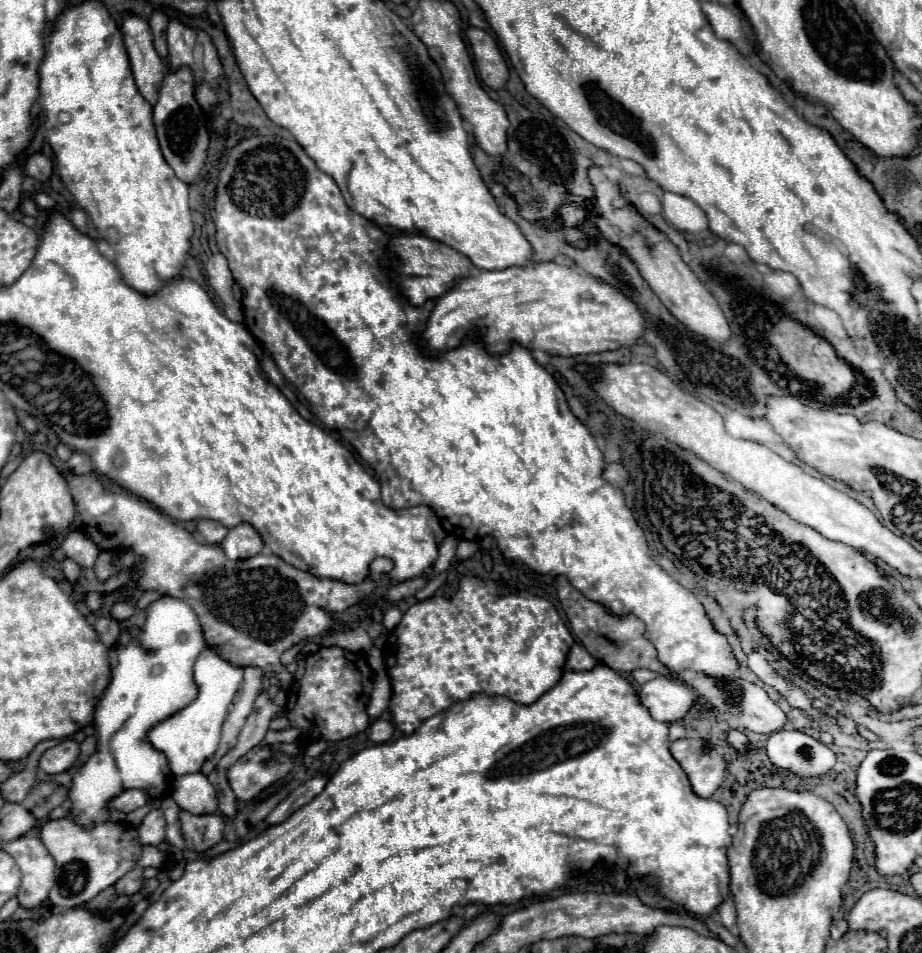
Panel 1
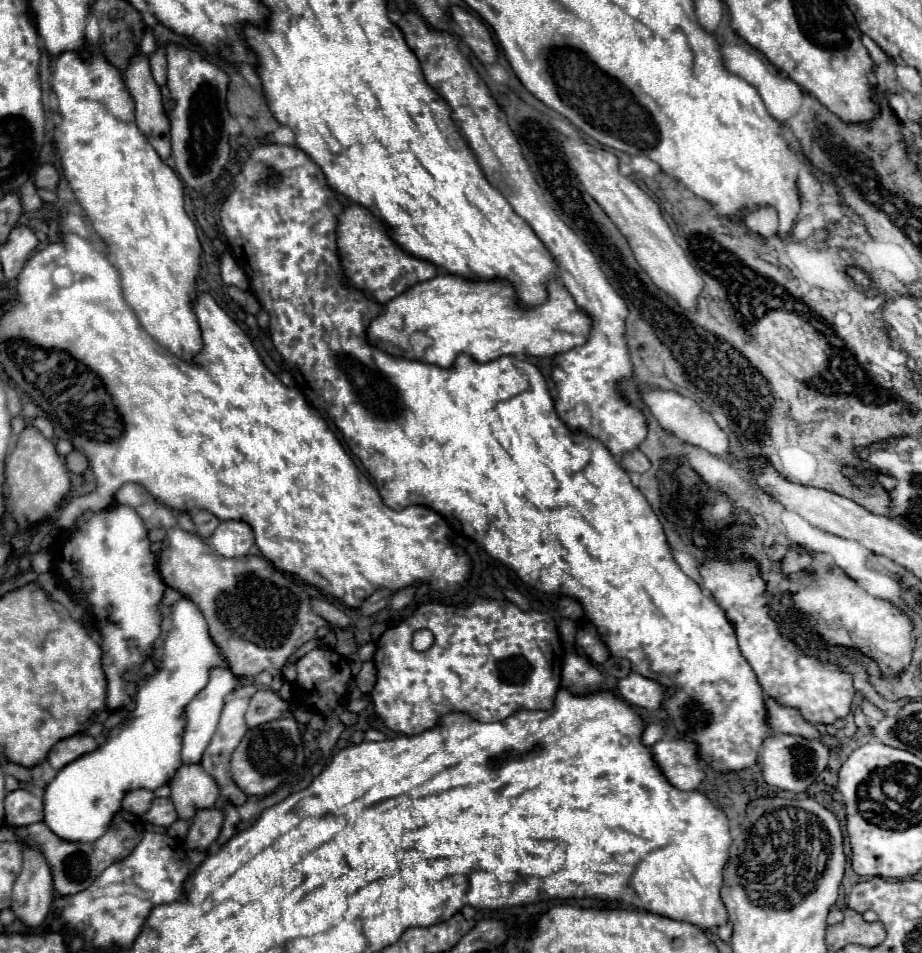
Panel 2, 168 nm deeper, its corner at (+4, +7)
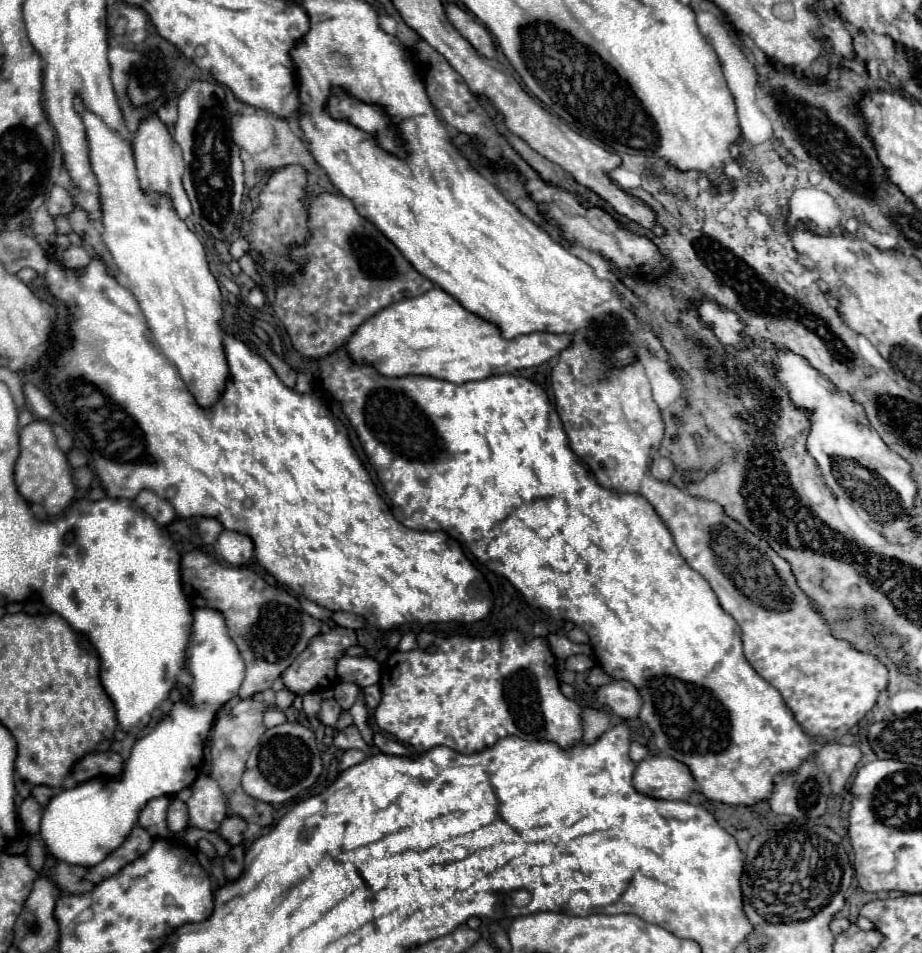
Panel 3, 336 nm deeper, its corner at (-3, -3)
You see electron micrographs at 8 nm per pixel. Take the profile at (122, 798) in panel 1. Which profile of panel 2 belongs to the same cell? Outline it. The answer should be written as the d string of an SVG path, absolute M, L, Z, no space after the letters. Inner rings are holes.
M136 789L136 791L130 791L124 797L122 809L128 811L128 813L134 813L138 817L142 817L148 811L148 805L152 803L152 799L154 799L152 791L148 791L148 789Z

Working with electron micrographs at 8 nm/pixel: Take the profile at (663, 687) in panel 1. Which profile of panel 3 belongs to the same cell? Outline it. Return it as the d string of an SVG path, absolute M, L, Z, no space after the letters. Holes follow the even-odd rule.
M613 681L599 689L599 701L621 719L637 717L643 707L643 697L627 681Z

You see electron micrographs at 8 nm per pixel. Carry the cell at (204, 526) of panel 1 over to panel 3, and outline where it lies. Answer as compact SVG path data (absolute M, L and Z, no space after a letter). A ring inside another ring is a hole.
M205 517L205 519L199 519L197 529L199 529L201 539L203 539L207 545L213 545L213 543L217 541L219 533L223 531L223 525L221 525L217 519L207 519L207 517Z

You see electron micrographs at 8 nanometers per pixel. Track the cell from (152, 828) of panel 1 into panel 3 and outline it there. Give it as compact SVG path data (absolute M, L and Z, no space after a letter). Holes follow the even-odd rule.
M173 799L167 809L167 827L173 833L179 833L187 827L187 805L183 801Z

